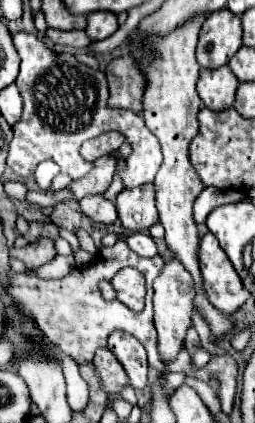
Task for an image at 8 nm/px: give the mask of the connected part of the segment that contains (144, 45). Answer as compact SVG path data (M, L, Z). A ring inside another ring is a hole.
M192 16L178 24L170 34L158 36L158 34L142 34L138 28L132 30L128 40L120 46L124 56L134 58L138 64L138 70L146 78L144 88L144 102L142 102L142 116L146 126L154 132L154 136L160 140L164 162L154 178L156 186L156 208L160 214L160 224L166 230L166 244L172 250L172 254L190 270L194 278L194 286L198 296L194 298L196 308L206 316L212 336L222 336L230 330L228 318L218 312L204 296L200 286L200 268L198 268L198 230L196 222L192 218L192 204L196 196L202 192L204 184L200 182L196 170L192 168L188 160L188 146L192 138L198 134L198 110L202 108L200 96L196 92L196 84L192 84L192 58L196 60L196 44L198 44L198 32L206 16Z

